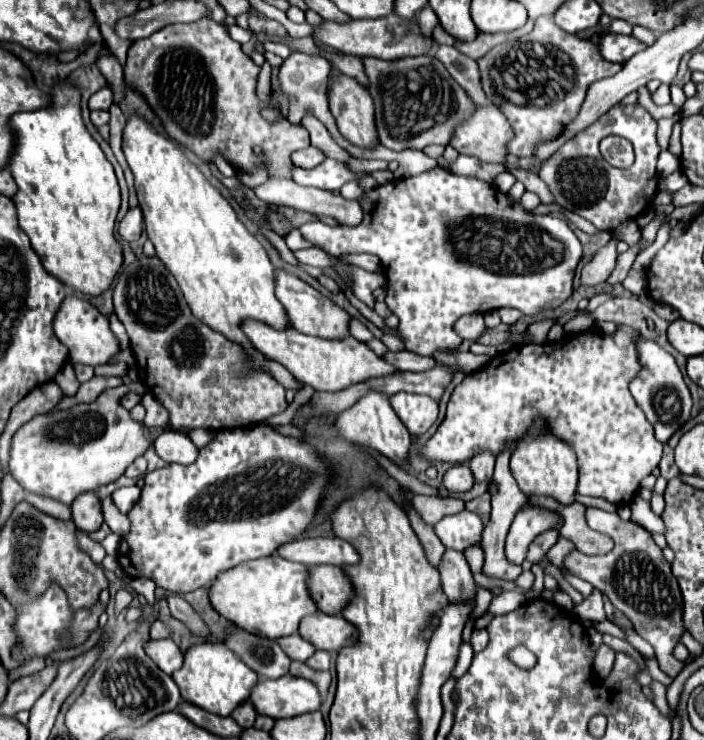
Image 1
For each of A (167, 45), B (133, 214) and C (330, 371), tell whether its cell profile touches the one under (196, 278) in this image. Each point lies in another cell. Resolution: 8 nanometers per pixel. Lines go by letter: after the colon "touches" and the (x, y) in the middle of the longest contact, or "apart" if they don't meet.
A: touches (175, 141)
B: touches (142, 216)
C: touches (261, 352)

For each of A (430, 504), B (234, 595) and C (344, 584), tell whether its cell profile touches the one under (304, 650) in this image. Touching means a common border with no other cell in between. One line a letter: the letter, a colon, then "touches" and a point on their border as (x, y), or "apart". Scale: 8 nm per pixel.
A: apart
B: touches (288, 635)
C: apart

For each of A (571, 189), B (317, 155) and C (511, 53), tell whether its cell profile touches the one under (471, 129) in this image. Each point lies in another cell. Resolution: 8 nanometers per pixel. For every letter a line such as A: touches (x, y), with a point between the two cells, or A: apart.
A: apart
B: apart
C: touches (507, 121)

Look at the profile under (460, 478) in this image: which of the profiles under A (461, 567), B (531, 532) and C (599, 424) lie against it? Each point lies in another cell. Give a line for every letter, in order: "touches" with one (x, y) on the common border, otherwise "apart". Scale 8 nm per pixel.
A: apart
B: apart
C: touches (459, 463)

